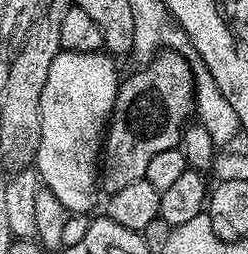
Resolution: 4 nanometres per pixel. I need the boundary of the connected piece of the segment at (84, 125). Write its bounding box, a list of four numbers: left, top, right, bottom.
[33,49,121,214]

